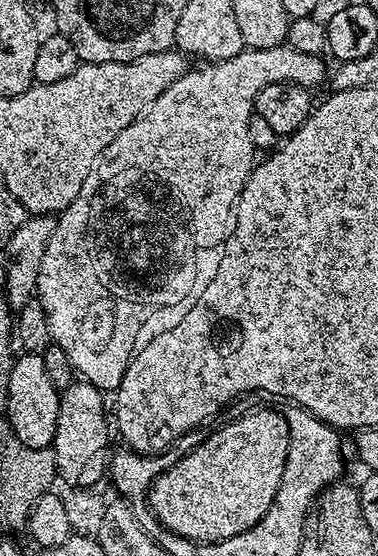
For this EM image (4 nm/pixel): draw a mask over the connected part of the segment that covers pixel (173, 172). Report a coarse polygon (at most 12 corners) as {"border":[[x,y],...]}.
{"border":[[322,56],[191,67],[56,219],[36,299],[103,393],[226,243],[256,94]]}

